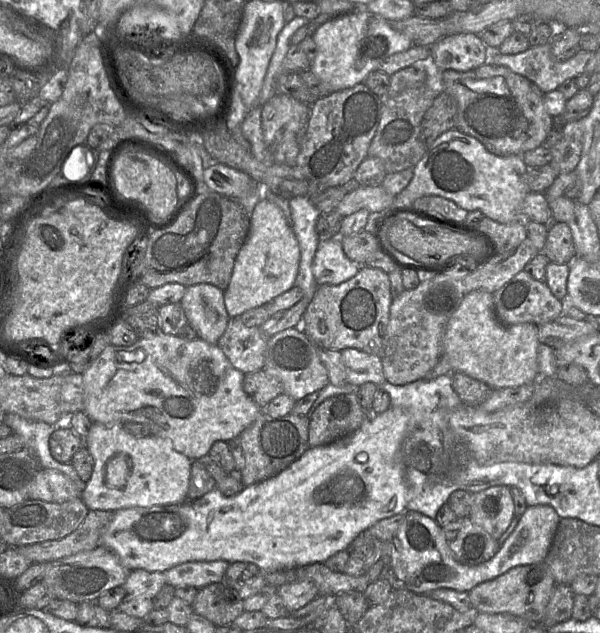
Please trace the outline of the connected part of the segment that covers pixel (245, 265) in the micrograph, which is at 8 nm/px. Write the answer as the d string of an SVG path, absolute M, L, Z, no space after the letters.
M262 198L253 209L246 240L235 259L229 285L223 291L229 317L236 318L245 311L263 306L295 286L299 260L298 241L282 210Z

